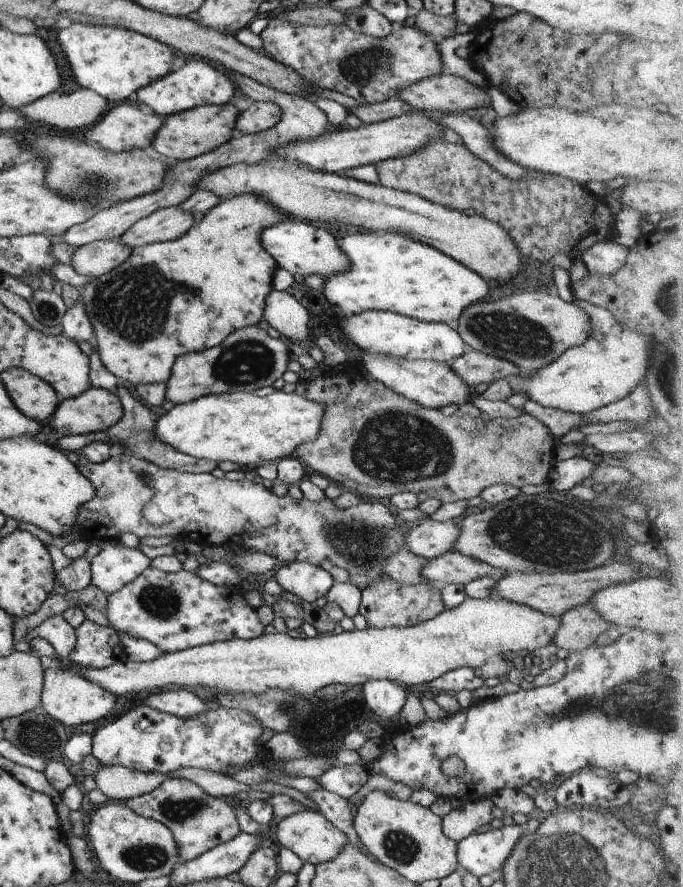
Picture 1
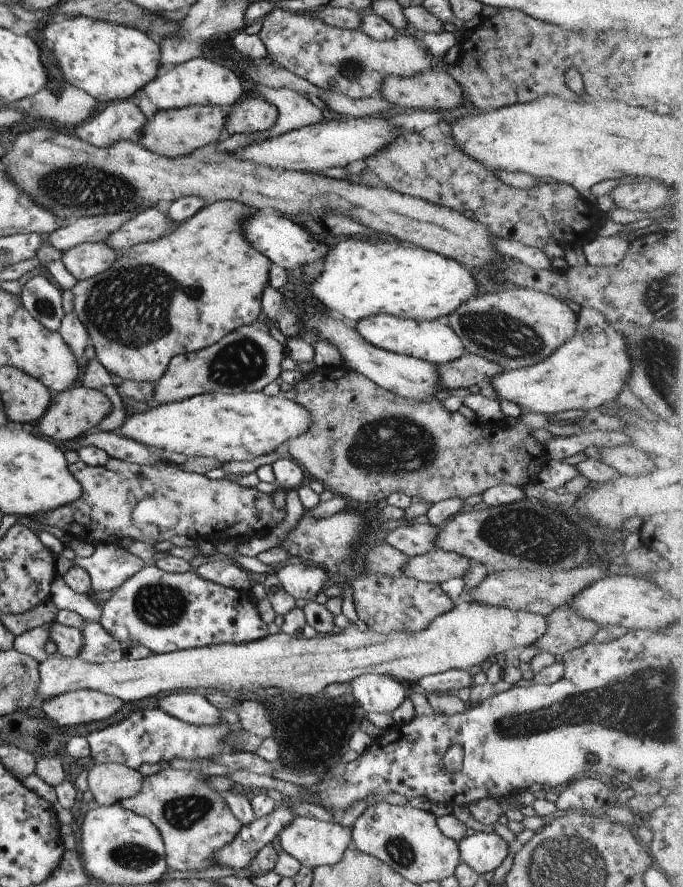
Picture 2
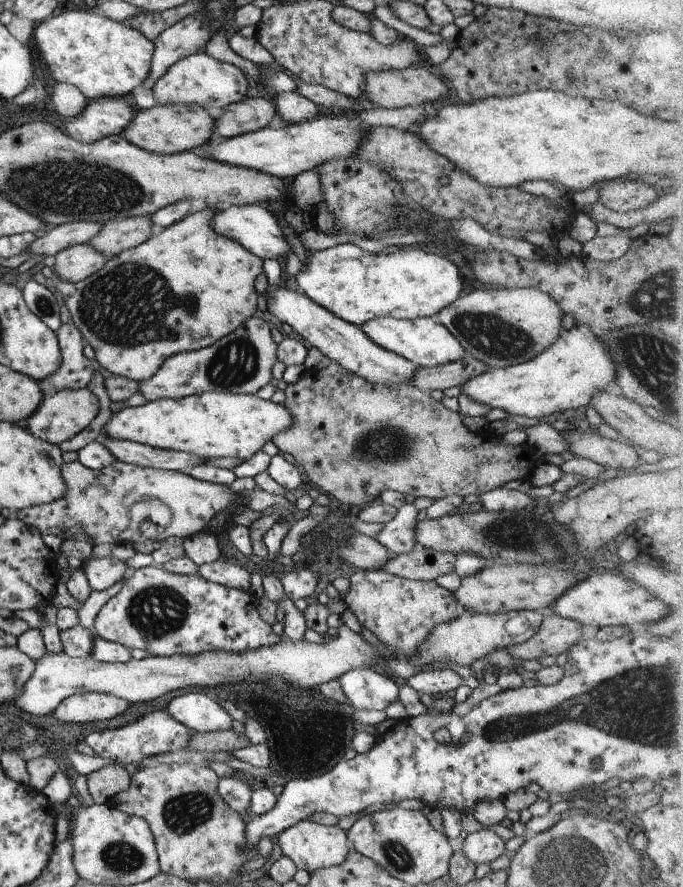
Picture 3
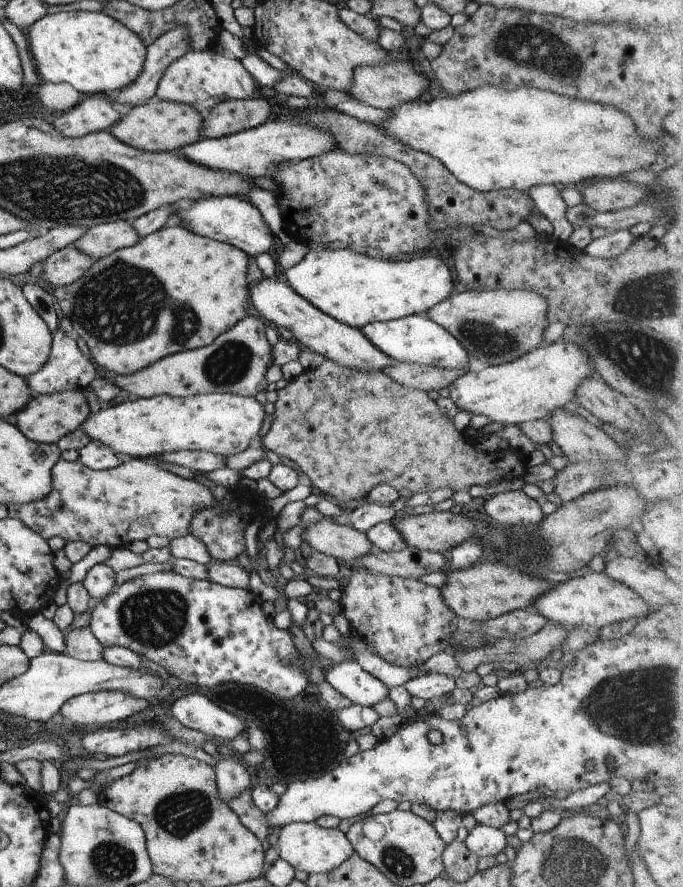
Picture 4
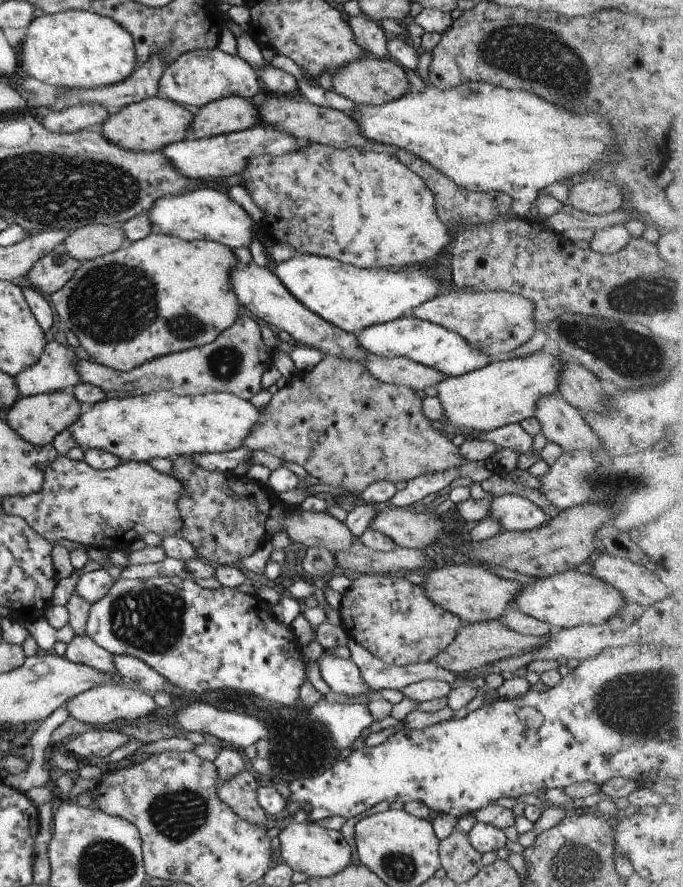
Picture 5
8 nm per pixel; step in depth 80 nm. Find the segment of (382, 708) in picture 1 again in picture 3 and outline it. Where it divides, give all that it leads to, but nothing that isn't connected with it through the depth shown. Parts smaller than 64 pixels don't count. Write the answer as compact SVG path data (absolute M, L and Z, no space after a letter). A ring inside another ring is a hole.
M353 669L337 680L355 710L384 711L397 700L399 681L383 671Z

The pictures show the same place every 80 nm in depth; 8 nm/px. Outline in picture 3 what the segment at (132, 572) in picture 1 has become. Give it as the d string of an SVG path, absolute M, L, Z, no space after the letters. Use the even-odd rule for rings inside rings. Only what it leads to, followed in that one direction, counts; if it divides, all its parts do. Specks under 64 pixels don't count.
M111 557L85 559L82 563L82 571L85 573L91 590L99 592L109 588L115 582L131 572L125 565L125 561Z

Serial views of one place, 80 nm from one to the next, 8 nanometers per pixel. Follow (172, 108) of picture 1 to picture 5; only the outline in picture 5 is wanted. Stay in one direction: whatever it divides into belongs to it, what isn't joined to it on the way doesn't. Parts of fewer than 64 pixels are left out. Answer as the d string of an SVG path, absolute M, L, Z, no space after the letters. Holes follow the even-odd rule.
M215 46L212 49L195 49L180 54L162 70L158 87L159 92L165 94L170 101L200 108L223 97L250 99L259 90L258 76L255 74L256 72L253 72L239 56L222 52Z

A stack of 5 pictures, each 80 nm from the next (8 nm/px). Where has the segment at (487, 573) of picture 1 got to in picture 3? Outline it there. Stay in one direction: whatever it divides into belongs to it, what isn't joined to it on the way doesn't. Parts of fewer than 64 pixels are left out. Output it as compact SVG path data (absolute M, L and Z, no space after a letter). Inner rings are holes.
M415 545L408 553L395 555L380 570L414 581L434 581L437 576L454 572L455 555Z

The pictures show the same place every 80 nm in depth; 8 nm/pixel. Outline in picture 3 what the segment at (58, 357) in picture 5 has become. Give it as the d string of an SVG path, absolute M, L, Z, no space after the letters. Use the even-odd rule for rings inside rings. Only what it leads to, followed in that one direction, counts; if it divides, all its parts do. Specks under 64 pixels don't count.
M73 321L61 324L55 334L61 364L50 377L37 381L43 395L49 395L61 389L82 389L88 380L91 380L97 367L94 361L83 355L82 334Z

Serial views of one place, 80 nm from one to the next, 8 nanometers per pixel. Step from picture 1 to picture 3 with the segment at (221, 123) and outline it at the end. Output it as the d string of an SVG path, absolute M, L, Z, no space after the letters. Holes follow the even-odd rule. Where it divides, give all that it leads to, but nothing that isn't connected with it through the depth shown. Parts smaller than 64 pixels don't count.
M155 104L148 110L134 108L133 114L132 121L119 135L140 149L160 155L180 153L203 146L209 142L214 131L215 118L199 105Z

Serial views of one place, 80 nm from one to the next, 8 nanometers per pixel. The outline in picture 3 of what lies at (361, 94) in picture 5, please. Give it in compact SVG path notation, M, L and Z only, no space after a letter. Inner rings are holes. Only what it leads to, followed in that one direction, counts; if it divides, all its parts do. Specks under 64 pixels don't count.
M420 64L403 70L386 70L379 72L368 71L365 73L365 90L367 99L373 106L379 106L384 109L398 109L399 107L411 107L433 102L433 100L442 100L450 94L448 84L427 71Z

